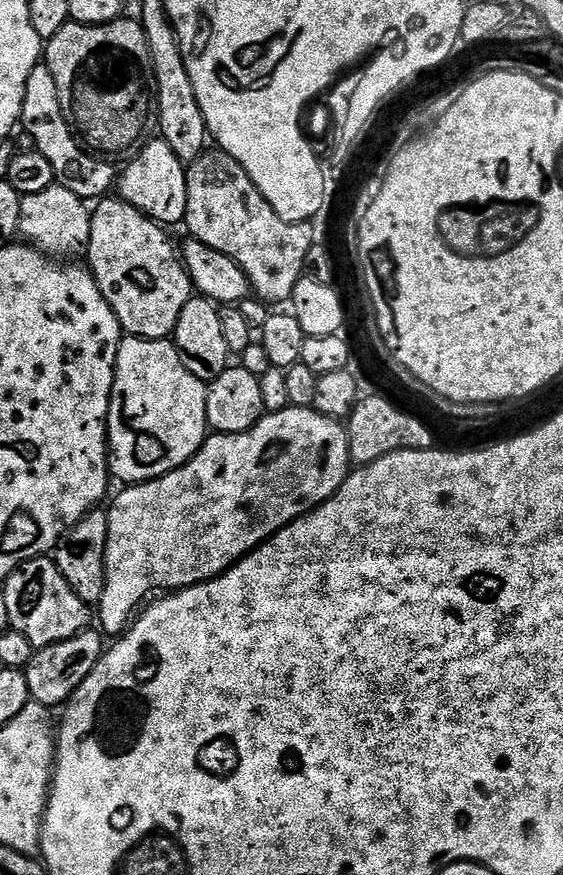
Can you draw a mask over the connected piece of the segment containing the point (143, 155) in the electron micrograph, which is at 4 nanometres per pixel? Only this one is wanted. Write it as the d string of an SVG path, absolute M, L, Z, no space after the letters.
M153 138L135 159L121 169L117 177L116 192L119 199L134 206L162 226L171 228L170 226L174 224L181 225L187 219L189 206L187 169L165 140Z

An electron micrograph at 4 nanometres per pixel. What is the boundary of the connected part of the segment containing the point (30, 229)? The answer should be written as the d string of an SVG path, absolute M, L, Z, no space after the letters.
M54 183L46 190L38 190L38 194L20 197L20 201L22 218L19 235L25 236L23 239L29 245L53 258L83 257L87 253L92 214L89 205L82 198L78 198L78 194L66 190L66 186Z

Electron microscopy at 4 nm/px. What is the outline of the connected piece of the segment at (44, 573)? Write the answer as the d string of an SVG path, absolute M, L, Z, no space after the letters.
M35 556L33 560L12 572L3 581L2 590L6 594L6 607L10 613L11 631L22 634L33 649L54 646L54 642L66 642L79 632L89 631L94 620L93 609L74 590L70 590L70 582L62 578L62 570L58 570L55 559L48 556Z

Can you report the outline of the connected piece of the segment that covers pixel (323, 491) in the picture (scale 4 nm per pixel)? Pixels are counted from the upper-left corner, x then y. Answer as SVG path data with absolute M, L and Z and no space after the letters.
M289 406L281 412L267 413L249 432L240 432L237 436L234 434L209 435L205 439L203 446L181 468L175 468L173 472L159 476L156 480L146 480L142 484L125 487L123 489L125 492L117 494L112 508L107 509L108 541L106 542L106 558L104 559L106 586L102 590L102 598L98 605L98 624L99 620L101 624L99 627L109 637L111 637L110 635L112 635L112 638L119 637L129 627L137 609L149 599L147 596L151 592L156 592L159 588L168 588L164 590L193 588L196 584L205 584L208 580L213 580L215 576L227 572L236 561L241 560L242 557L259 548L265 540L271 540L272 536L276 532L283 530L287 524L294 523L297 518L305 516L307 512L312 511L313 508L317 508L319 504L331 498L339 490L341 484L344 483L344 478L349 475L349 472L348 434L345 425L339 420L331 420L322 414L318 414L313 407L294 408Z

